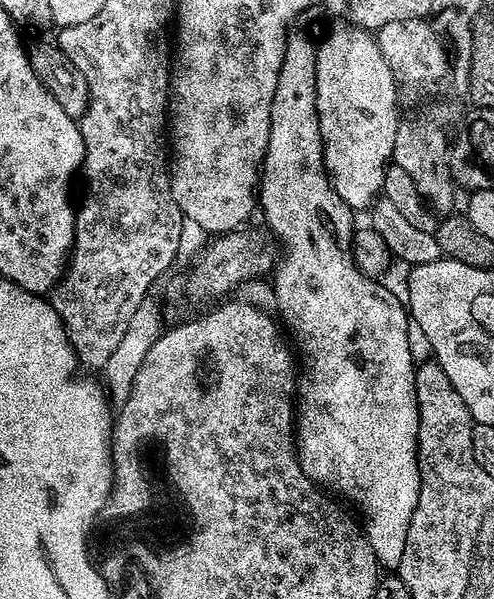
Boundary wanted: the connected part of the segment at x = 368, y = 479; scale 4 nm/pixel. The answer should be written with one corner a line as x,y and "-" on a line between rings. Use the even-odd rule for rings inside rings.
289,31
286,38
286,54
282,58
282,70
278,70
278,86
274,86
274,102
270,106
270,142
266,146
264,163
260,166
258,185
258,208
261,213
264,211
265,222
263,223
282,249
282,255
277,259
275,269
270,276
270,283
276,295
275,311
280,312
279,319
290,336
292,331
291,339
294,341
294,348
299,353
298,360
302,365
302,371
298,376
298,399
294,404
296,450
302,470
314,483
318,486
329,484
330,487
336,488
337,497
345,496
364,515
362,531
370,542
370,550
374,550
377,565
384,570
396,570
399,569
402,554
406,551
406,530
410,530
410,518
414,514
414,506
418,506
420,489
420,471
416,458
418,432
416,362
410,354
408,330
410,316
407,307
398,302
381,281
366,278
353,260
352,236
356,229
355,213
353,209
346,206
346,202
342,202
342,198
338,198
338,194
332,189
332,181
324,170
324,143
318,126
318,106
316,105
317,41
311,40
304,32
296,31

